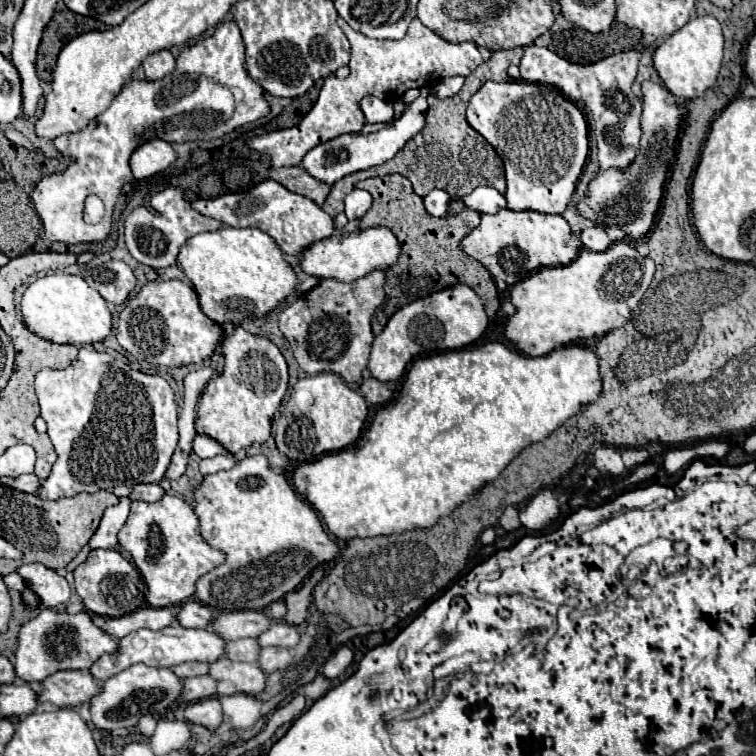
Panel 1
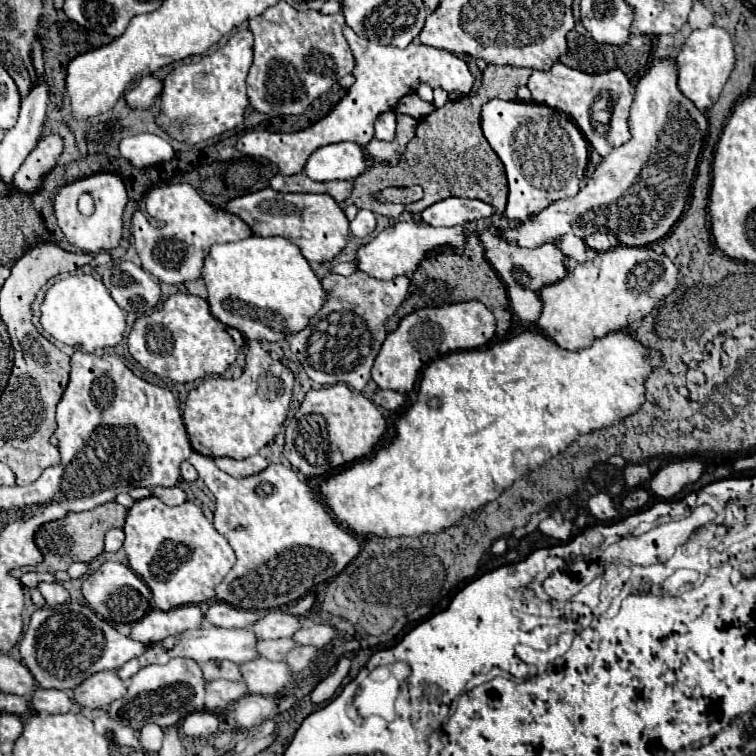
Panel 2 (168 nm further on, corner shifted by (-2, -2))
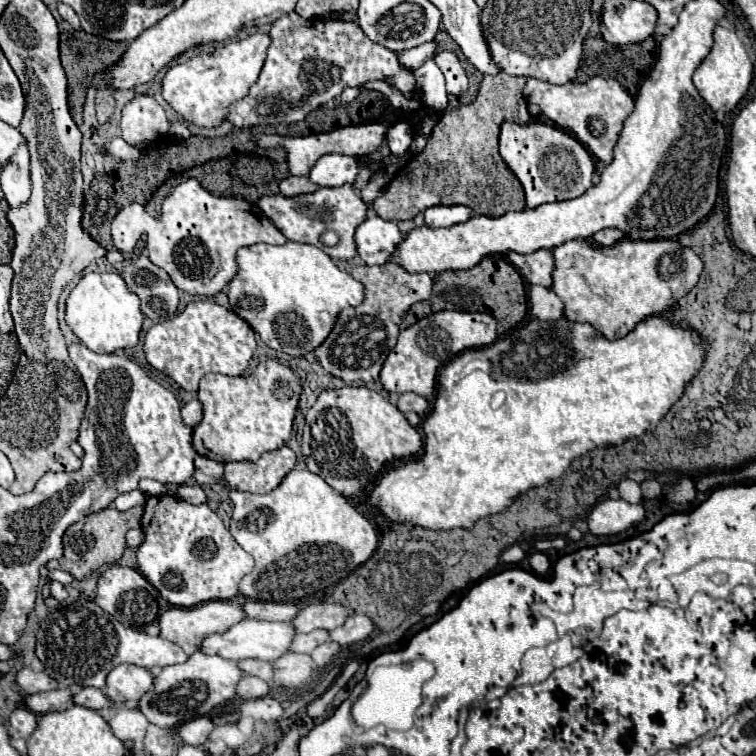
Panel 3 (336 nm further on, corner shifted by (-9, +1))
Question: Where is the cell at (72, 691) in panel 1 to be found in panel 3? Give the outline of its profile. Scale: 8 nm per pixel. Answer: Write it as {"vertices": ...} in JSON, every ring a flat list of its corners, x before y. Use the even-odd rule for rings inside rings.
{"vertices":[[126,663,110,671,106,695,110,695,110,699,114,699,118,705,124,705,128,701,138,701,152,687,154,687,152,671,148,671,146,667]]}

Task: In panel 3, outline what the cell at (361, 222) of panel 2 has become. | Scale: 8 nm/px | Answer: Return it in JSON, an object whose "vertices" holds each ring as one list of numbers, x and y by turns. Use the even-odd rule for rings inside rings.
{"vertices":[[374,213,368,215,364,223,356,229,356,245,362,261,366,265,384,265,394,255,396,247,406,239,406,235,396,227,396,223,386,221]]}

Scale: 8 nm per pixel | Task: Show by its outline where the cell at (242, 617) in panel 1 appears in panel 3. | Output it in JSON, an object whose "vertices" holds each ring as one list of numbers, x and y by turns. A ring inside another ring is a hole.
{"vertices":[[314,603,300,608,298,619,294,619,294,627,298,633,310,633,314,629,336,629,344,625,344,621,354,611,340,603]]}

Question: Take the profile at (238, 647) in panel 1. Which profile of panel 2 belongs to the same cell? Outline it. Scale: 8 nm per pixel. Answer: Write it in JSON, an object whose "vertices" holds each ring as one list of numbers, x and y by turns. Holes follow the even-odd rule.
{"vertices":[[281,638,279,640,259,640,257,642,257,656,277,662,277,660,283,660,287,650,291,650,293,646,295,646,295,642,291,642,289,638,285,638,285,640,281,640]]}

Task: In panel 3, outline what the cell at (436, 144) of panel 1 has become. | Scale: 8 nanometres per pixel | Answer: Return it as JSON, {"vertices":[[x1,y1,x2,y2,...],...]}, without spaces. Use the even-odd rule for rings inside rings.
{"vertices":[[506,73,486,75,480,83,476,101,444,113,434,127,426,149,414,155,414,159,398,171,388,185,388,191,374,201,374,211,386,221,412,219,434,205,466,205,474,215,486,217,524,211,526,199,522,185,498,153,498,135,502,123,510,119,510,113,524,113,524,125,532,119,522,95,526,81,526,77,512,77]]}

